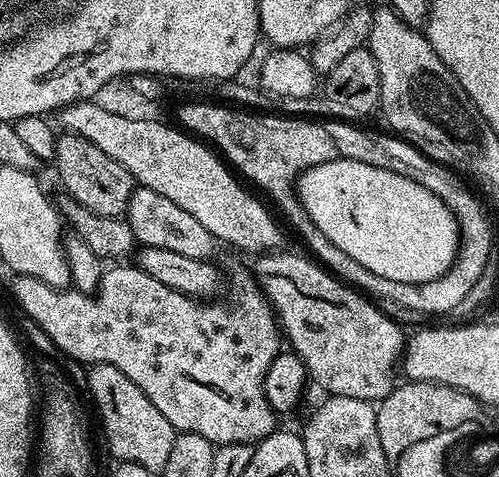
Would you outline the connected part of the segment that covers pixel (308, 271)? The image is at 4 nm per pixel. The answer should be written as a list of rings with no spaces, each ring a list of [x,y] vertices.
[[[266,252],[251,266],[251,273],[261,288],[261,293],[269,300],[273,313],[284,337],[291,345],[292,353],[298,354],[305,365],[305,373],[326,395],[338,398],[351,396],[355,400],[367,400],[377,404],[385,398],[395,385],[393,373],[398,373],[407,345],[407,334],[393,318],[388,318],[380,310],[376,301],[370,300],[364,293],[329,273],[324,266],[312,257],[301,254],[281,254]]]

